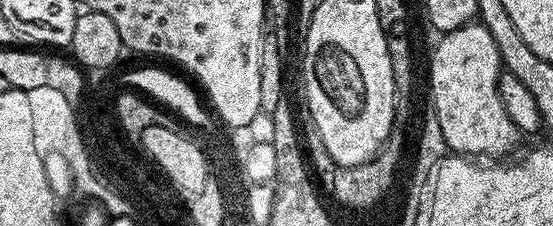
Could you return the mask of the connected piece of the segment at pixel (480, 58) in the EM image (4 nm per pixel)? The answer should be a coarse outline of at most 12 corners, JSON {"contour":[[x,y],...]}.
{"contour":[[485,25],[444,33],[429,60],[446,149],[501,158],[517,144]]}

